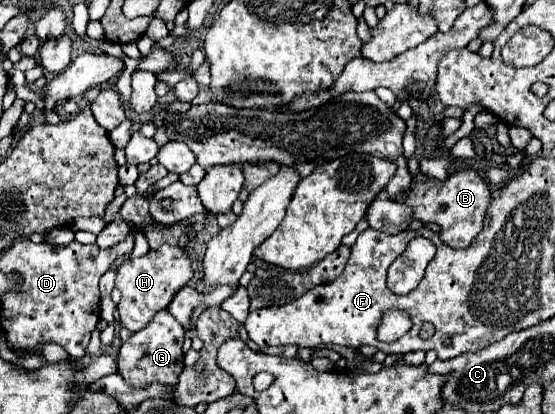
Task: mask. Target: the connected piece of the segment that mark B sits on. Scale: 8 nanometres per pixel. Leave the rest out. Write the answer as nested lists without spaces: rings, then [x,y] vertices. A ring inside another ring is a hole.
[[[470,166],[462,170],[452,170],[444,182],[438,180],[412,180],[404,196],[398,196],[396,202],[404,202],[412,210],[412,218],[422,224],[438,224],[440,240],[450,248],[466,248],[476,234],[482,230],[484,214],[490,202],[490,188],[486,180]]]

